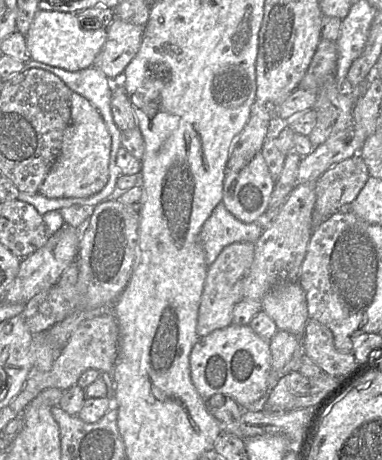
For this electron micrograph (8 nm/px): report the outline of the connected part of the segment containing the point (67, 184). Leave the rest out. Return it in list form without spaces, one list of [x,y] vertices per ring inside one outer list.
[[[72,92],[71,121],[63,136],[60,155],[42,183],[39,194],[47,198],[85,198],[98,193],[109,177],[111,136],[95,106]]]

